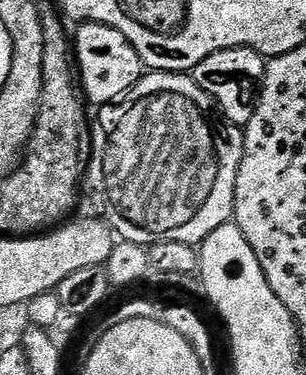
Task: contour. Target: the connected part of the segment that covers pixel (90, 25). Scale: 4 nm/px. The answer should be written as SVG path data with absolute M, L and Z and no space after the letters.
M94 21L79 24L78 49L76 45L76 69L80 74L80 85L86 88L86 97L101 107L125 98L131 87L144 75L140 55L124 39L120 31Z

